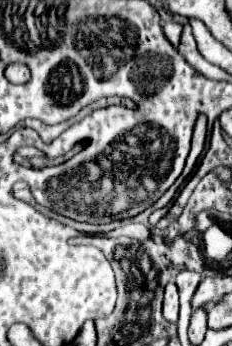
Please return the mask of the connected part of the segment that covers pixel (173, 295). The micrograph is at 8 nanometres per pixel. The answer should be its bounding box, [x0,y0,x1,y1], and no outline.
[163,281,179,323]

